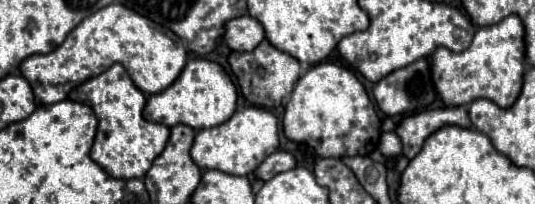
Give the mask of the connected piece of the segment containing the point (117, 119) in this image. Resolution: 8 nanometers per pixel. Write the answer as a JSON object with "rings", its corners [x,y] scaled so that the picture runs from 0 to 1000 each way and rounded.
{"rings":[[[211,314],[193,363],[155,402],[148,431],[163,461],[163,500],[185,593],[170,775],[215,873],[267,873],[282,824],[286,784],[305,745],[320,627],[267,578],[271,461],[245,402],[241,363],[226,314]]]}

